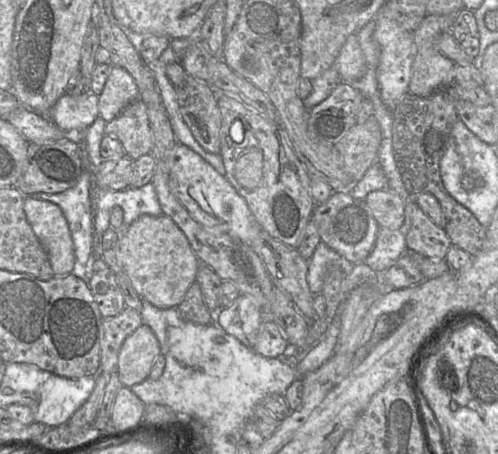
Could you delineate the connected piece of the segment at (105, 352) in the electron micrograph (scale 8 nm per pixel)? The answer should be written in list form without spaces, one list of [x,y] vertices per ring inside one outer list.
[[[127,306],[116,316],[102,318],[100,326],[100,373],[104,375],[117,373],[120,348],[124,340],[141,324],[143,324],[143,320],[140,313]]]

